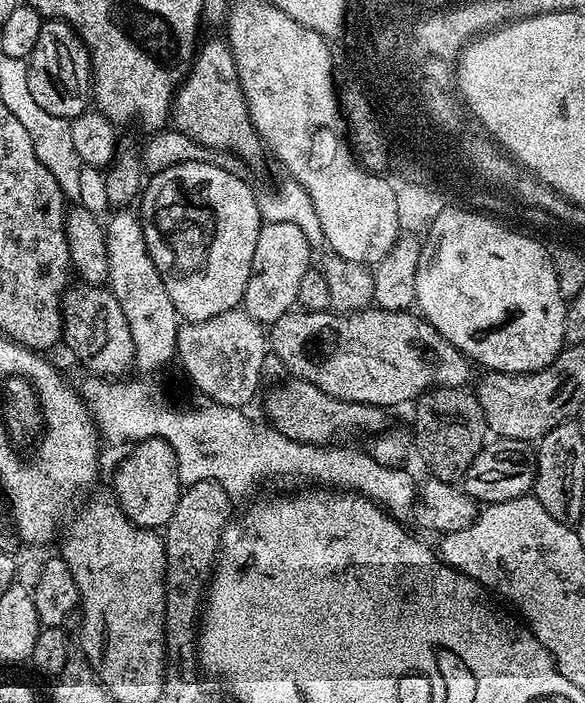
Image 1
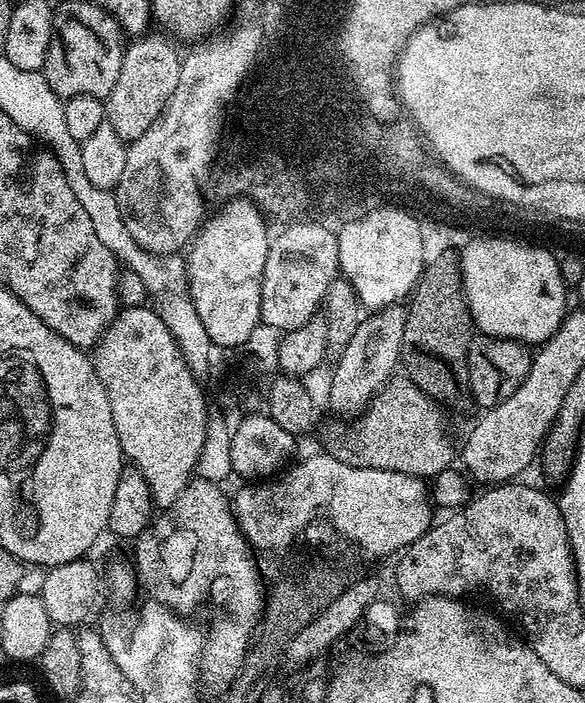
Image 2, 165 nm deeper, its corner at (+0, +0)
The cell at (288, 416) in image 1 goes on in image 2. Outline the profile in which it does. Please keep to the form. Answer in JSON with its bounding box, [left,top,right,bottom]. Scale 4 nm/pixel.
[334,374,454,480]

